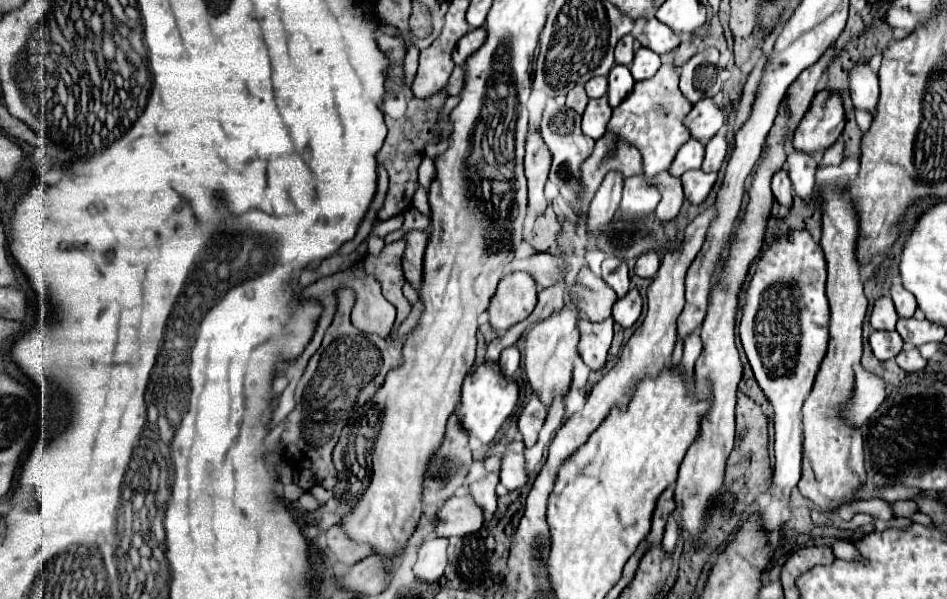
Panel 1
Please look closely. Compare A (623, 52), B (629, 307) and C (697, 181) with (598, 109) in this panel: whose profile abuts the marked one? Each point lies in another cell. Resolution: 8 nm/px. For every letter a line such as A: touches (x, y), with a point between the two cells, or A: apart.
A: apart
B: apart
C: apart

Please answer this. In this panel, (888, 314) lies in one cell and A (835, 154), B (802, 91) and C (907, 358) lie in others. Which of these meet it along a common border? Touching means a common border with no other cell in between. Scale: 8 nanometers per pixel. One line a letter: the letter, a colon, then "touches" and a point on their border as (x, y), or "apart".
A: apart
B: apart
C: apart

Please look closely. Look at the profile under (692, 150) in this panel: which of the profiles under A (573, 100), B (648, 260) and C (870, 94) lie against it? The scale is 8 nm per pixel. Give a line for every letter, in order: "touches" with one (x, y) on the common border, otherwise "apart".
A: apart
B: apart
C: apart

